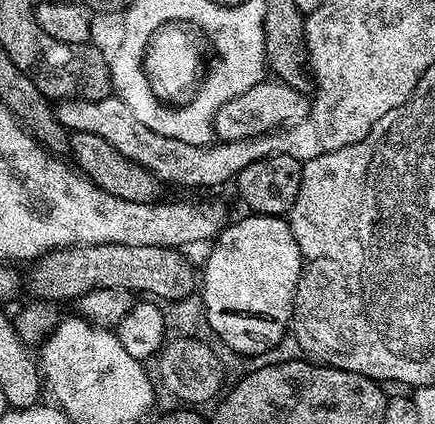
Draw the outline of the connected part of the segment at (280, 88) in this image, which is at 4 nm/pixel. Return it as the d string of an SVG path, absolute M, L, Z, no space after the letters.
M265 80L254 84L254 88L246 88L246 92L242 92L242 96L234 96L234 100L226 100L226 104L222 104L222 108L218 108L218 112L214 116L212 133L221 142L261 138L263 134L279 131L306 117L309 109L309 95L290 88L282 81Z

